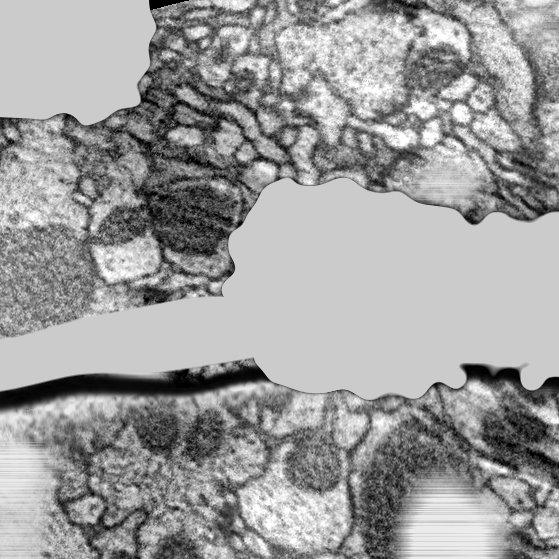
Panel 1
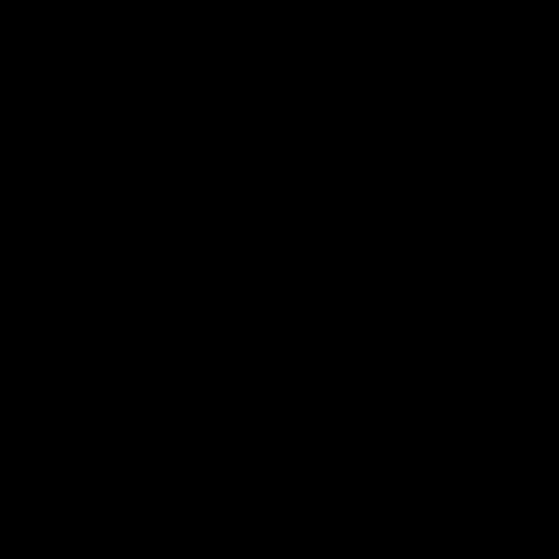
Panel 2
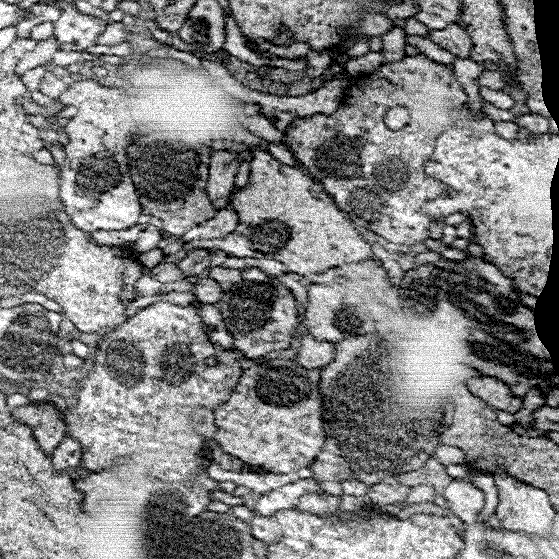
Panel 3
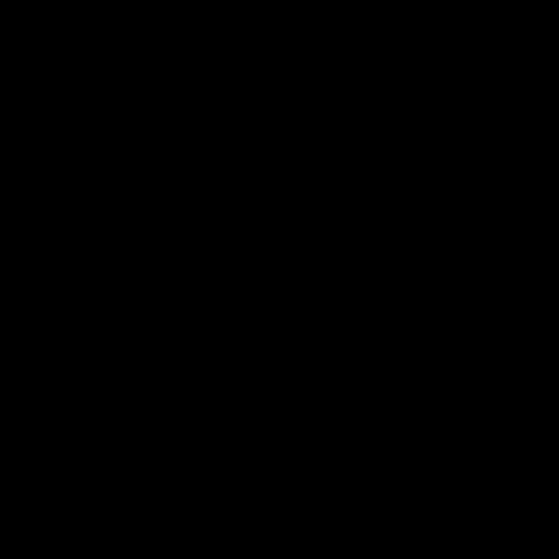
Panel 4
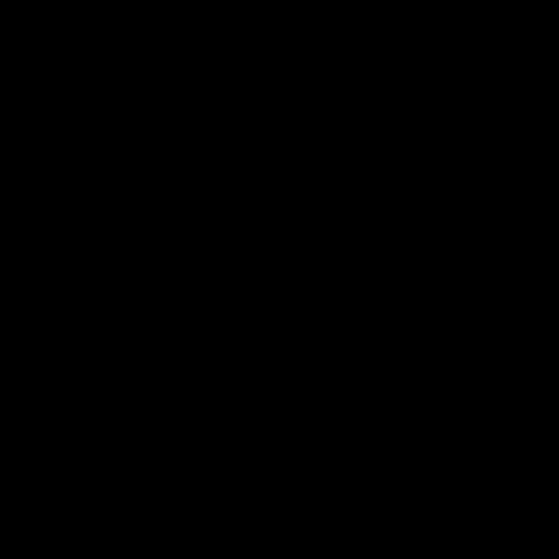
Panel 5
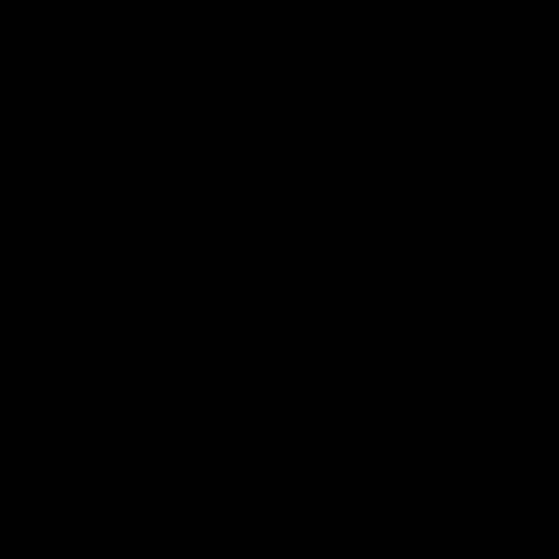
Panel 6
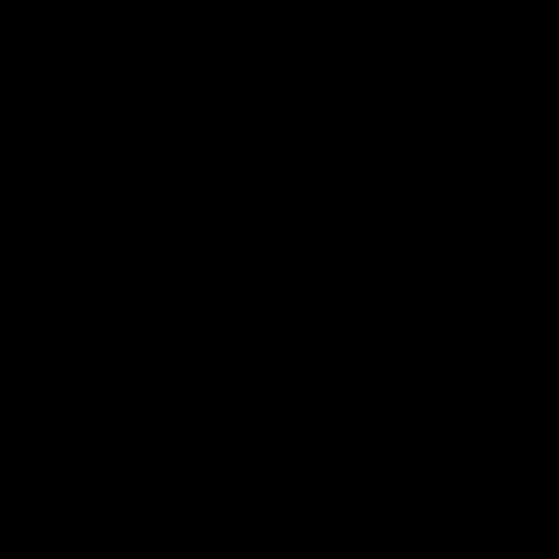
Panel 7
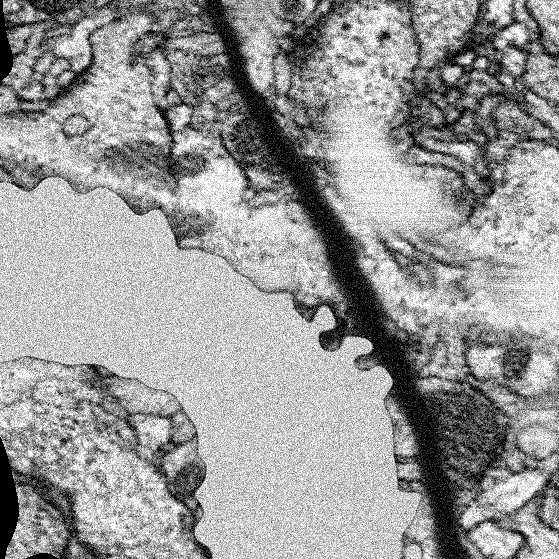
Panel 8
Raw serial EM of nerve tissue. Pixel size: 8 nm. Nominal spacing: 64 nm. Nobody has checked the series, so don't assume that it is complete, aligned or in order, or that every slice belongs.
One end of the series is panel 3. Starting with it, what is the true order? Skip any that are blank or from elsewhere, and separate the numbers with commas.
3, 1, 8

